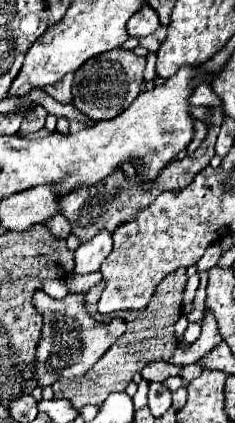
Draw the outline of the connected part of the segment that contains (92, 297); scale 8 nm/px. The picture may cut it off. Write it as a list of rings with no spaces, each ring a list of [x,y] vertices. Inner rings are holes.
[[[100,283],[100,285],[96,285],[96,289],[90,289],[90,291],[86,293],[86,309],[90,311],[92,317],[98,317],[98,319],[100,319],[102,315],[98,315],[98,311],[96,311],[96,301],[98,301],[98,297],[100,297],[102,289],[104,289],[104,285]]]

